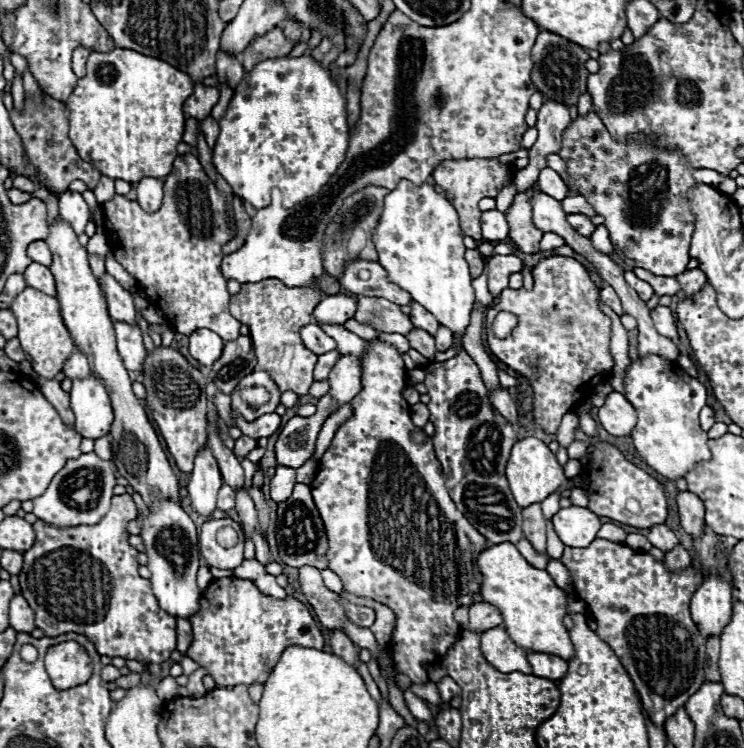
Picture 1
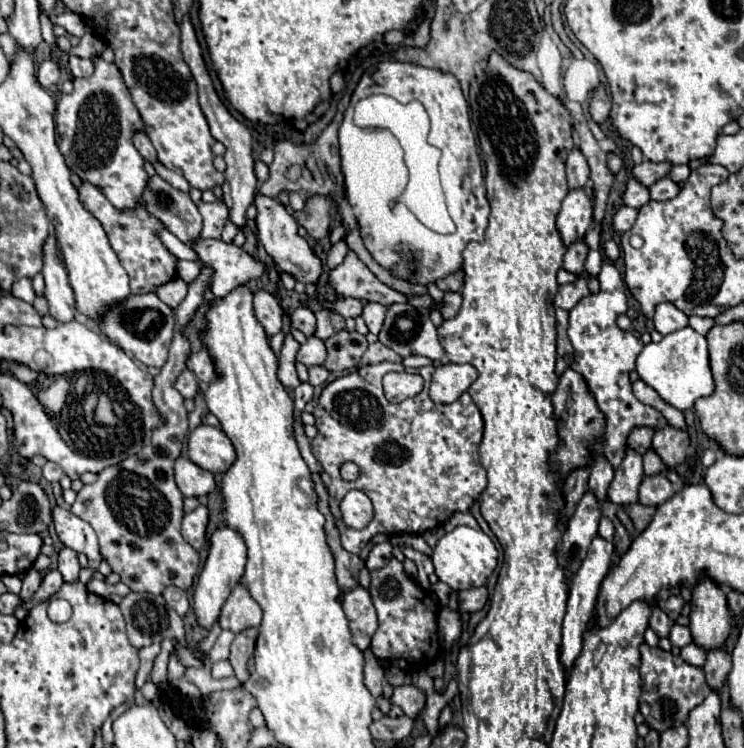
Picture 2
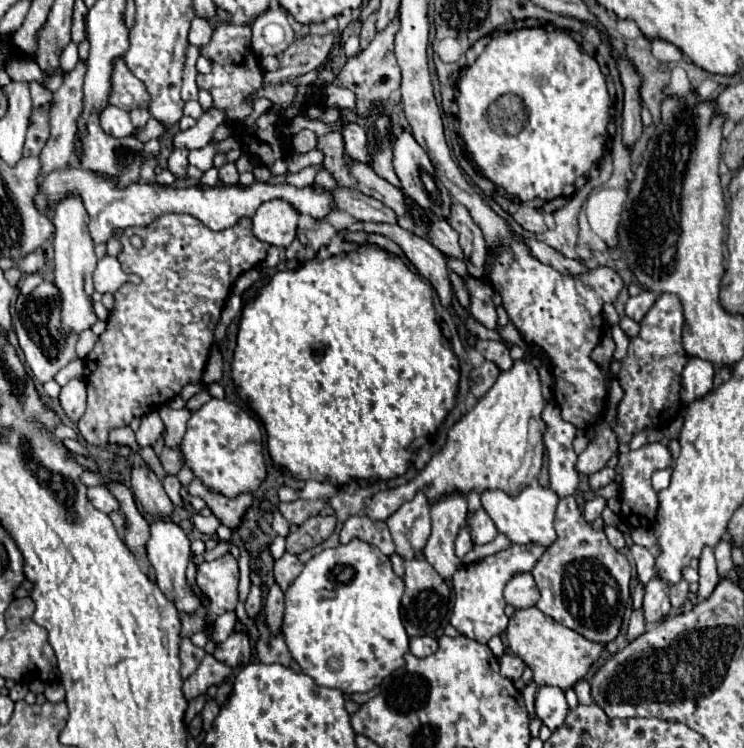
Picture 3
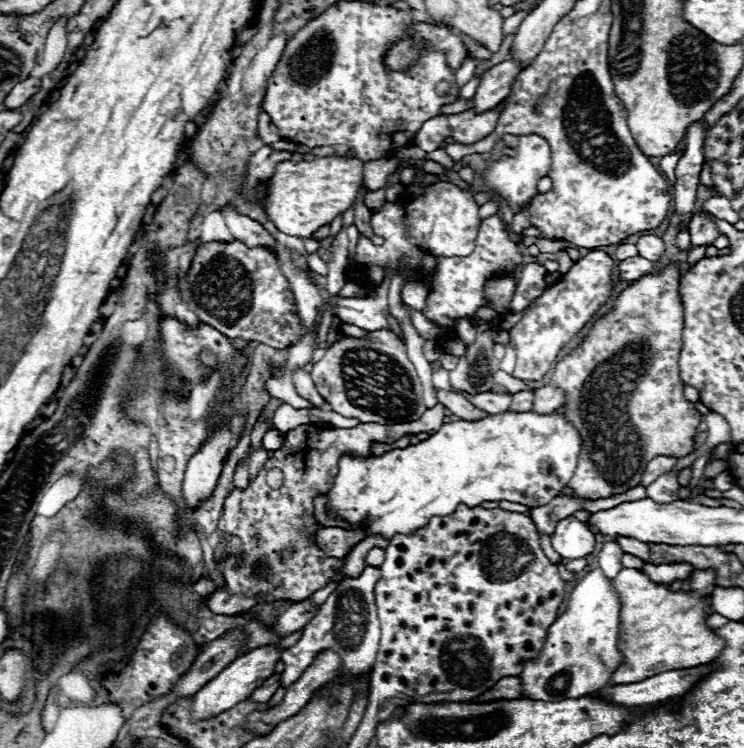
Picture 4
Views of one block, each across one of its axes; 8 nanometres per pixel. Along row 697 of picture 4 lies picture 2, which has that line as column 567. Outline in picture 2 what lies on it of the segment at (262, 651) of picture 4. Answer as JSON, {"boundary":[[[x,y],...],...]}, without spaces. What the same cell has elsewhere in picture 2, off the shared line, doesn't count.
{"boundary":[[[572,190],[562,202],[562,210],[556,218],[558,232],[564,246],[570,246],[584,238],[592,222],[592,198],[584,190]]]}

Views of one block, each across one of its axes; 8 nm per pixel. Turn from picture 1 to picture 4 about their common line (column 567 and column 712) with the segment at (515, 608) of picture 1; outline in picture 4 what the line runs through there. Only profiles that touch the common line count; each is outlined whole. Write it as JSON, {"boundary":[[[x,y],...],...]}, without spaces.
{"boundary":[[[624,568],[614,578],[622,602],[622,624],[620,624],[620,650],[626,662],[612,672],[614,684],[632,684],[668,672],[672,668],[694,668],[696,664],[712,662],[724,640],[708,628],[706,620],[712,614],[712,598],[698,596],[698,592],[674,592],[668,584],[652,582],[642,570]]]}

